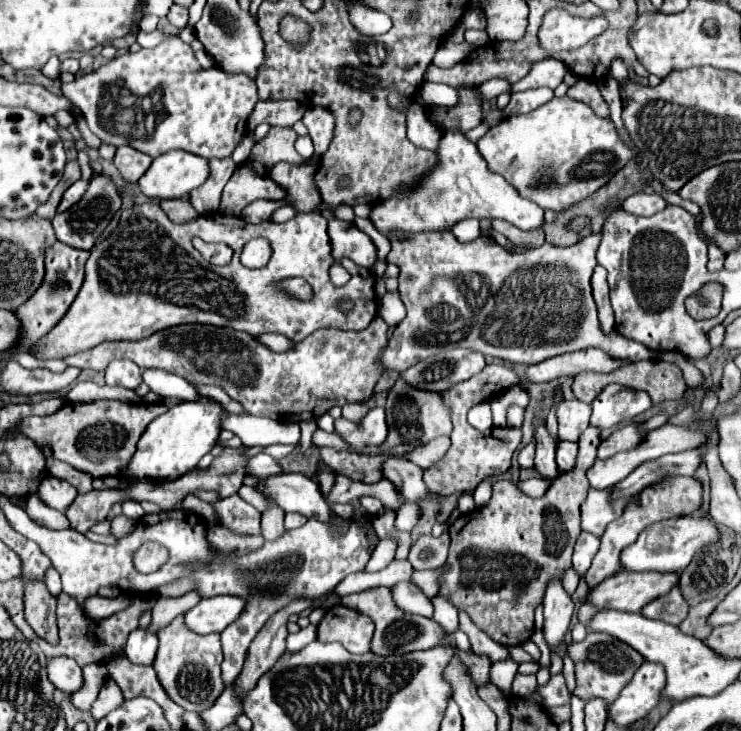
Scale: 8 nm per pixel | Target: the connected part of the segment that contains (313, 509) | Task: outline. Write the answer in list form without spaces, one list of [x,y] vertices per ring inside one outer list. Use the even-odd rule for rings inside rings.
[[[286,472],[286,474],[280,474],[280,476],[272,476],[272,478],[266,478],[258,484],[258,490],[268,494],[272,500],[276,500],[276,504],[286,510],[286,512],[298,512],[306,518],[314,518],[314,520],[320,520],[324,524],[330,526],[330,536],[332,538],[342,538],[346,532],[348,532],[348,526],[350,526],[350,518],[344,518],[344,516],[338,516],[330,506],[328,502],[324,500],[324,494],[318,486],[316,480],[308,478],[306,474],[300,474],[300,472]]]

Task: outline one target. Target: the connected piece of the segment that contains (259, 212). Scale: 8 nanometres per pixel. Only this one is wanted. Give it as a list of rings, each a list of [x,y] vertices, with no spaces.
[[[254,202],[252,206],[246,206],[242,210],[242,218],[250,220],[250,222],[260,222],[260,220],[268,220],[270,214],[280,208],[280,206],[286,206],[286,202]]]

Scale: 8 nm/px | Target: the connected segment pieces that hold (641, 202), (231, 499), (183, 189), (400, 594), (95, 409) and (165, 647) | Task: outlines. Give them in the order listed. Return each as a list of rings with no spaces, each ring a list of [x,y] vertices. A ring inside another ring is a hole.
[[[632,194],[622,204],[628,212],[640,216],[652,216],[666,206],[666,200],[658,194]]]
[[[238,494],[228,496],[216,504],[220,524],[236,534],[260,534],[260,512],[244,502]]]
[[[176,150],[154,158],[152,166],[138,180],[140,192],[150,200],[182,198],[208,178],[208,160]]]
[[[398,582],[394,586],[390,586],[394,604],[400,606],[402,612],[410,612],[410,614],[422,614],[426,618],[432,616],[434,606],[430,602],[430,598],[412,582]]]
[[[98,400],[88,404],[68,402],[52,416],[22,418],[18,430],[40,448],[48,444],[54,458],[68,462],[76,470],[88,472],[92,478],[104,478],[116,476],[122,466],[128,464],[146,426],[166,410],[166,404],[126,404],[120,400]]]
[[[178,616],[158,632],[158,640],[160,640],[160,646],[158,646],[156,662],[152,666],[166,694],[184,710],[202,712],[210,708],[224,690],[224,684],[220,678],[220,664],[222,664],[220,634],[200,636],[188,630],[184,626],[182,616]]]

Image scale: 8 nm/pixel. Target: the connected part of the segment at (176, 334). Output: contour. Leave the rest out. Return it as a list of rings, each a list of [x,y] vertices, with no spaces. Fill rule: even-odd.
[[[376,316],[374,322],[360,330],[360,332],[344,332],[344,330],[316,330],[316,334],[310,334],[306,340],[296,344],[294,350],[288,352],[272,352],[268,346],[258,342],[254,336],[234,330],[230,326],[206,326],[206,324],[182,324],[172,326],[168,330],[162,330],[160,334],[152,334],[150,338],[144,338],[140,342],[102,342],[100,346],[74,354],[72,358],[66,358],[68,366],[76,368],[90,368],[90,370],[104,370],[108,362],[116,358],[126,358],[136,362],[142,370],[148,368],[160,368],[170,374],[178,374],[186,378],[188,382],[196,384],[214,384],[220,386],[232,400],[240,402],[246,412],[254,416],[268,416],[278,422],[302,422],[304,414],[308,420],[318,420],[322,414],[326,414],[332,406],[344,406],[354,402],[368,402],[378,378],[382,376],[380,364],[376,364],[376,356],[384,348],[388,324],[382,316]]]

